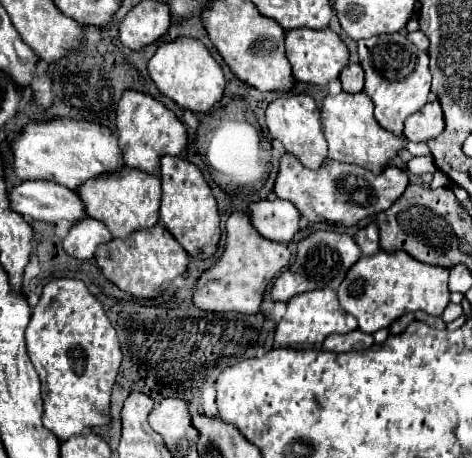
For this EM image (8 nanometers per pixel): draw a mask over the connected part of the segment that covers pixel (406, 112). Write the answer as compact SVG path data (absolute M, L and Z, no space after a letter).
M405 33L361 39L357 53L359 53L359 63L365 71L365 93L375 103L377 123L387 131L401 135L403 121L427 103L427 95L431 89L429 55L413 47L413 43L407 39Z

